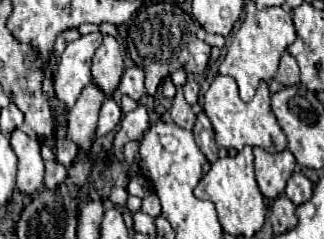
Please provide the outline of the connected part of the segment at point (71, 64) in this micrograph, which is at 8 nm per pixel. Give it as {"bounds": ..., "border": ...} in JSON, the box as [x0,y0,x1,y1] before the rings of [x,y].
{"bounds":[54,33,102,109],"border":[[[90,33],[80,37],[78,41],[68,43],[66,51],[62,53],[62,59],[58,63],[58,73],[54,79],[54,91],[56,97],[70,109],[80,91],[92,81],[90,77],[90,61],[102,43],[102,33]]]}

